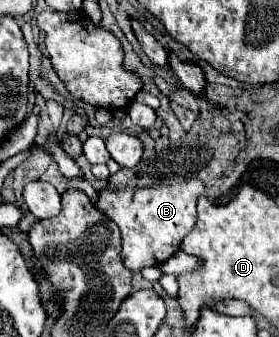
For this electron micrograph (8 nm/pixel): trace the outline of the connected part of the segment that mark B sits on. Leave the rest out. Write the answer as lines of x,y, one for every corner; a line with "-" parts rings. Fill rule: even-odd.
201,180
179,182
171,186
151,186
151,188
117,188
105,186
99,194
97,208
109,216
121,230
121,258
129,270
143,270
147,266
161,266
180,250
183,236
195,224
195,204
203,194

